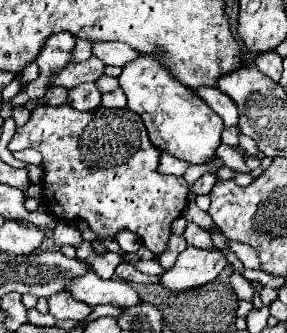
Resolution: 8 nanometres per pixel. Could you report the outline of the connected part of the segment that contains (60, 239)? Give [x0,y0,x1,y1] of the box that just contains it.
[53,220,83,247]

